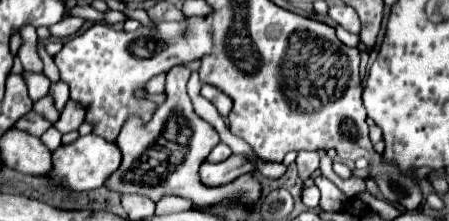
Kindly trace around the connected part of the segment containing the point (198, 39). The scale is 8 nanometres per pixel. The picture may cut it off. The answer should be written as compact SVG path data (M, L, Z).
M187 16L181 22L161 22L161 28L157 30L139 26L135 34L117 32L105 24L93 24L63 46L55 56L55 64L59 66L61 80L71 84L71 100L81 104L87 112L87 120L95 124L93 132L115 142L129 116L137 114L147 120L155 112L155 104L135 98L133 90L143 88L149 78L169 72L173 66L201 60L211 54L211 50L213 42L207 16Z

